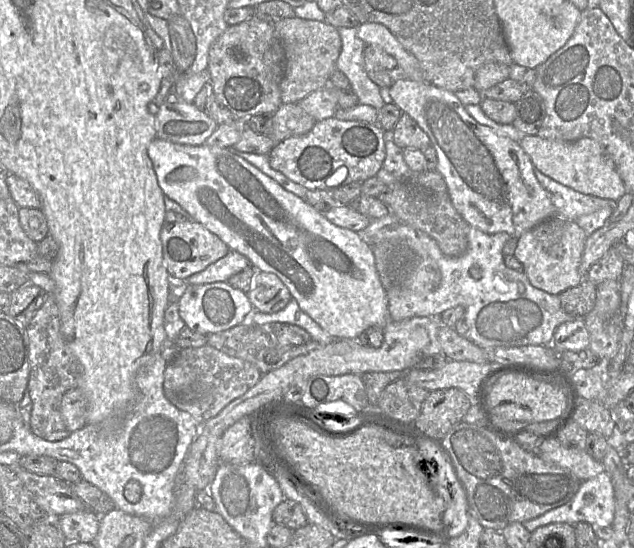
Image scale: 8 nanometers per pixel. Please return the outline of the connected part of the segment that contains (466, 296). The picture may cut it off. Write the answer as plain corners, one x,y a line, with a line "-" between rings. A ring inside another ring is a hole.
392,213
371,220
367,227
357,233
370,246
384,241
403,241
422,258
431,257
441,271
439,285
428,293
416,294
401,290
391,283
391,288
386,293
392,321
439,316
443,311
461,305
465,309
464,320
468,326
464,336
466,339
481,348
510,348
526,345
550,346
557,327
576,319
562,309
559,295
535,288
523,271
510,269
505,265
502,250
511,237
508,233
488,234
471,226
468,248
458,257
444,255
434,239
401,222
-
474,264
479,265
482,270
482,277
479,279
469,274
469,268

